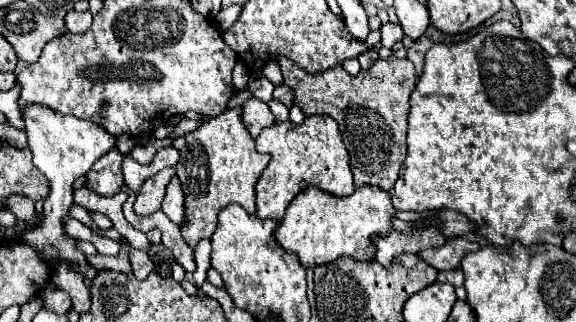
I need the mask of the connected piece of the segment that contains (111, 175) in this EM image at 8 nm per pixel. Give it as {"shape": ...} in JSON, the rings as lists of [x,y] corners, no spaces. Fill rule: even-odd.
{"shape":[[[114,146],[86,174],[86,178],[88,178],[86,188],[94,190],[100,196],[114,196],[116,192],[120,192],[124,186],[124,178],[122,178],[122,160],[124,158],[126,156],[120,154],[118,148]]]}

